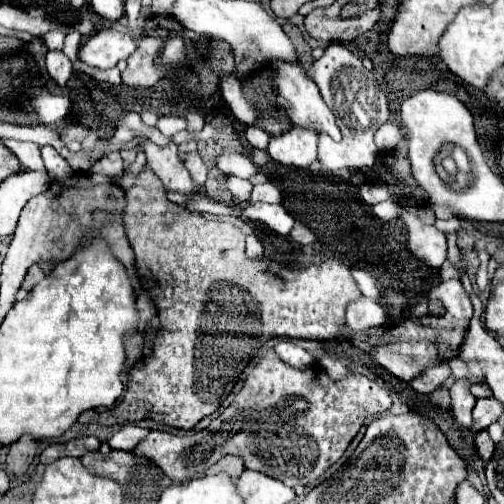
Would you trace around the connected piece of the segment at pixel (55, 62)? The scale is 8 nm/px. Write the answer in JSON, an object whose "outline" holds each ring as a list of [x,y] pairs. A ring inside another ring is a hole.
{"outline":[[[49,51],[47,53],[47,73],[57,85],[65,85],[73,73],[71,59],[63,51]]]}

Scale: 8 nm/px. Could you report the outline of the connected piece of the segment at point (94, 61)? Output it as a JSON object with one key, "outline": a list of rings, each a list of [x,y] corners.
{"outline":[[[103,29],[87,39],[87,43],[81,47],[81,61],[99,67],[99,69],[111,69],[121,59],[127,59],[131,53],[135,53],[137,43],[127,33],[119,33],[115,29]]]}

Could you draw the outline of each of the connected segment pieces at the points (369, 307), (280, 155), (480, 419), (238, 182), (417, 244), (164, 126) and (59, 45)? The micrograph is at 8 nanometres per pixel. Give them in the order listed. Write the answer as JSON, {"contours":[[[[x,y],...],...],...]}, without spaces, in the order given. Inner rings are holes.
{"contours":[[[[361,297],[359,301],[349,303],[347,307],[347,325],[355,331],[385,325],[389,321],[389,313],[383,305]]],[[[293,127],[283,135],[271,137],[267,153],[277,163],[305,169],[317,161],[317,133],[303,127]]],[[[495,397],[491,399],[477,399],[477,405],[473,409],[473,431],[487,429],[493,421],[499,419],[503,413],[503,403]]],[[[229,177],[229,179],[227,179],[227,187],[231,189],[233,197],[241,197],[241,201],[245,201],[247,195],[251,193],[251,189],[253,189],[253,183],[251,183],[251,181],[243,181],[243,179]],[[229,181],[231,181],[231,183],[229,183]]],[[[405,207],[401,215],[401,221],[407,227],[407,247],[425,265],[439,269],[445,261],[445,235],[439,229],[435,229],[435,225],[423,223],[417,211],[417,207]]],[[[161,117],[161,119],[157,121],[157,129],[159,129],[163,135],[171,137],[171,135],[187,129],[187,119],[183,119],[183,117]]],[[[49,31],[49,33],[41,35],[39,39],[47,45],[48,49],[63,49],[63,39],[65,39],[65,35],[63,35],[61,31]]]]}

